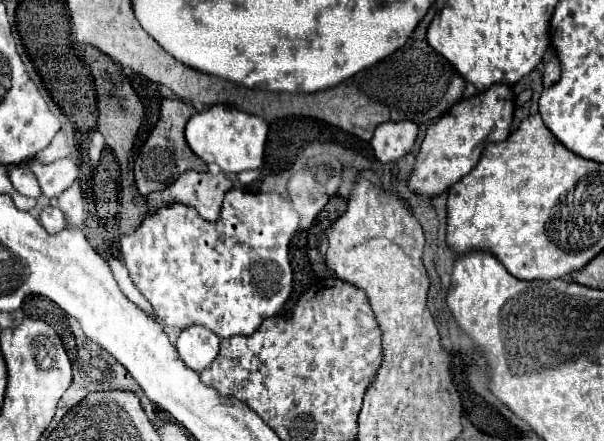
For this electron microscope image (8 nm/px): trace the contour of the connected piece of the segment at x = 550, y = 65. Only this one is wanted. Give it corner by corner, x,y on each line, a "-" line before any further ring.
549,49
547,51
547,55
545,55
545,75
543,75
543,85
547,87
547,85
553,85
557,79
559,79
559,73
561,73
561,69
559,69
559,61
557,61
557,57
555,57
555,53
553,53
553,49

